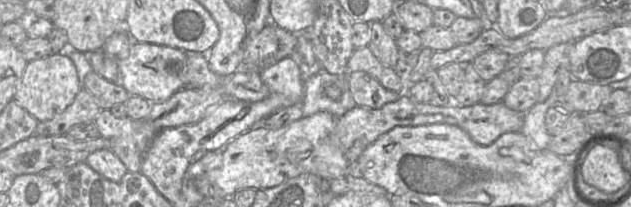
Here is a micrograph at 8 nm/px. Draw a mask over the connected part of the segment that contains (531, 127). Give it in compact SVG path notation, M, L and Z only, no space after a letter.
M553 92L543 102L538 102L525 113L524 124L521 133L538 149L548 149L551 136L546 125L545 116L547 110L556 102L556 95Z

